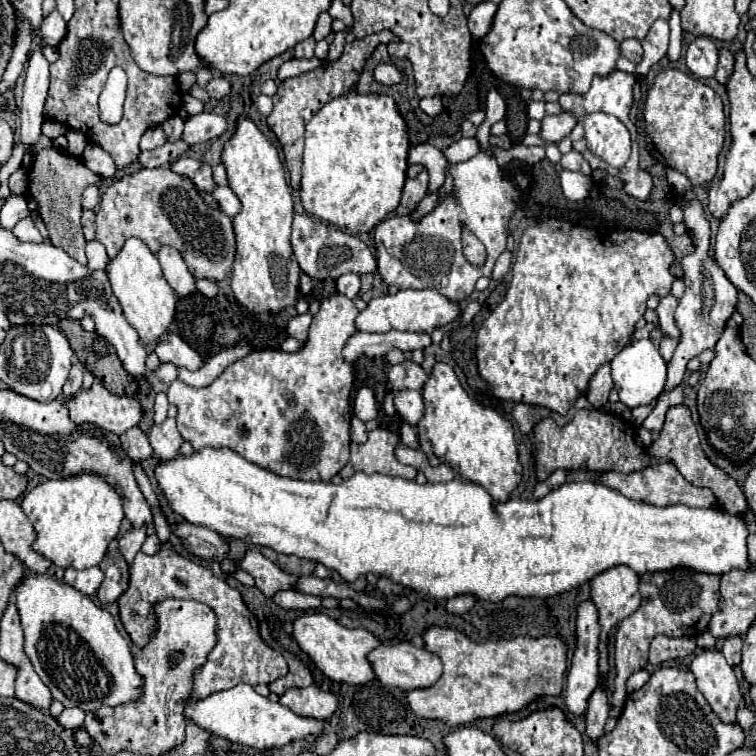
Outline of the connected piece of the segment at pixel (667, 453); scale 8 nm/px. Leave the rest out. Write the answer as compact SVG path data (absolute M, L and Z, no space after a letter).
M674 405L666 411L666 421L664 421L664 427L658 435L658 439L650 445L650 455L658 457L658 459L666 459L666 461L672 461L678 471L684 475L686 481L694 483L696 487L708 487L714 491L714 495L718 497L718 503L730 513L730 515L742 515L748 505L746 505L746 497L742 493L742 489L738 487L736 479L732 479L730 475L726 475L720 467L716 467L708 457L706 453L702 451L700 447L700 437L698 437L698 431L696 431L696 425L692 421L692 415L690 415L690 409L686 405Z

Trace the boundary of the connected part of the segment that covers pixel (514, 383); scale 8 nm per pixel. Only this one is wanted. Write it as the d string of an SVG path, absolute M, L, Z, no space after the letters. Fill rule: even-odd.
M544 219L536 223L534 227L528 227L522 233L518 253L516 253L516 263L512 269L512 281L508 287L508 293L504 301L492 311L492 315L482 323L478 337L476 337L476 361L478 361L478 373L480 377L492 387L492 393L496 399L504 401L514 401L514 403L530 403L530 405L540 405L548 407L560 415L566 415L568 409L576 403L580 395L586 393L588 383L592 375L598 371L600 365L610 363L614 355L628 345L632 333L634 333L634 323L644 315L646 311L646 299L650 295L664 297L670 293L674 275L670 273L670 265L674 261L672 249L666 245L666 239L660 233L638 233L638 231L590 231L576 227L568 221L556 221L556 219Z

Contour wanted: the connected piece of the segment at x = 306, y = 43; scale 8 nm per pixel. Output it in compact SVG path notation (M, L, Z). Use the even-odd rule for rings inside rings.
M308 37L304 41L300 41L296 47L294 47L294 57L296 59L312 59L314 57L314 37Z

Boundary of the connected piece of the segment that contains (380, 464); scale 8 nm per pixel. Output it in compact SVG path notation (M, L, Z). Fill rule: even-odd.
M374 429L368 433L368 441L362 445L352 443L350 451L350 463L340 471L340 477L352 477L356 471L364 471L364 473L384 473L384 475L396 475L396 477L404 477L404 479L414 479L416 477L416 469L402 465L396 461L394 457L394 449L398 445L398 435L390 433L388 429Z

